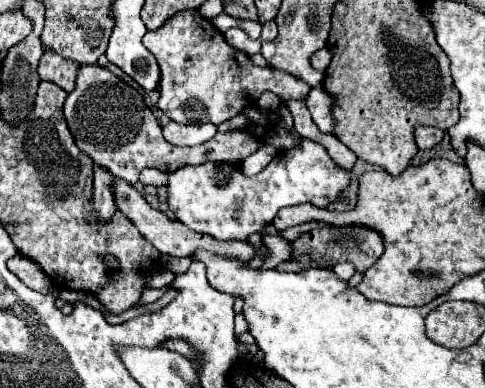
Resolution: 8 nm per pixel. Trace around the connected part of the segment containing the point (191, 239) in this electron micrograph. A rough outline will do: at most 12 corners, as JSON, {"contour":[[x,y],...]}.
{"contour":[[115,179],[117,209],[159,253],[191,257],[207,249],[251,261],[251,243],[217,241],[151,209],[137,189]]}

